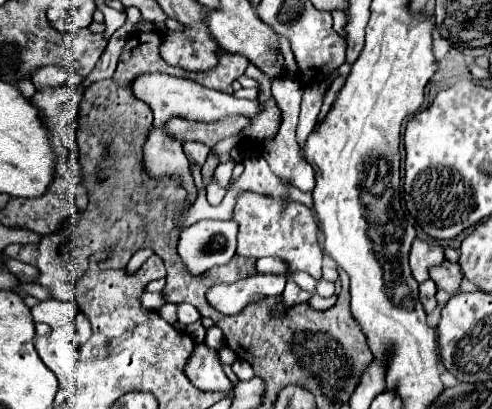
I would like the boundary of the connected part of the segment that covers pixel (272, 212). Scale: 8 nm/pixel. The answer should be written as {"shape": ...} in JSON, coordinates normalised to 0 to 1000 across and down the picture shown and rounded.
{"shape":[[[492,467],[480,482],[472,535],[484,545],[480,619],[496,628],[569,628],[585,648],[585,677],[618,663],[654,682],[654,609],[646,599],[646,545],[618,496],[585,496],[573,482],[537,482],[516,467]]]}

